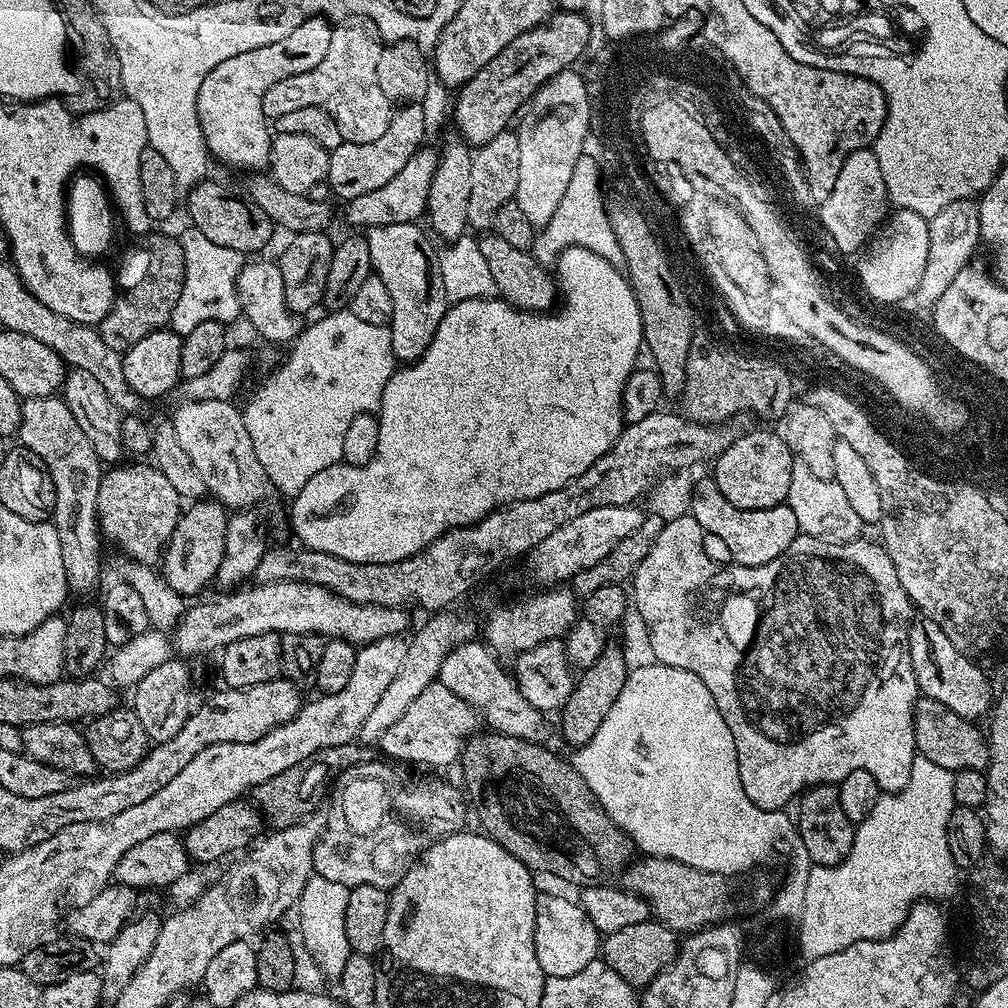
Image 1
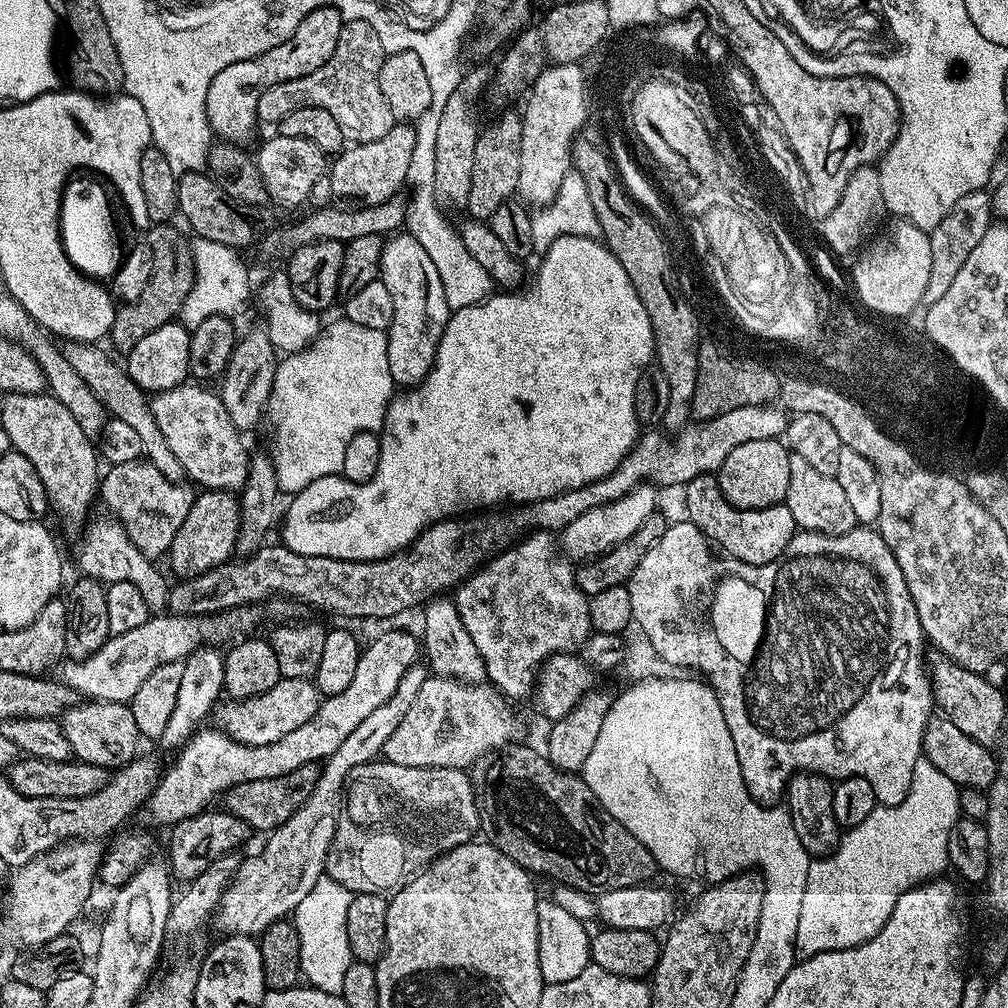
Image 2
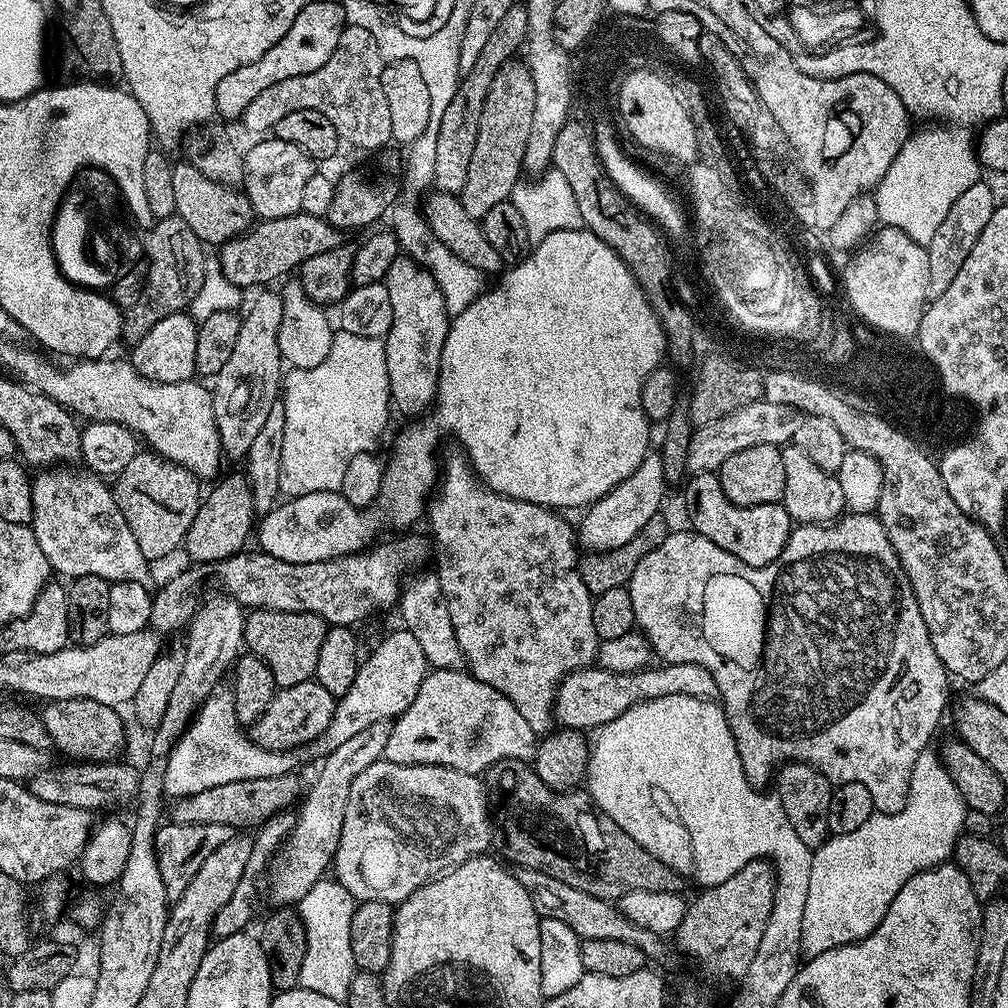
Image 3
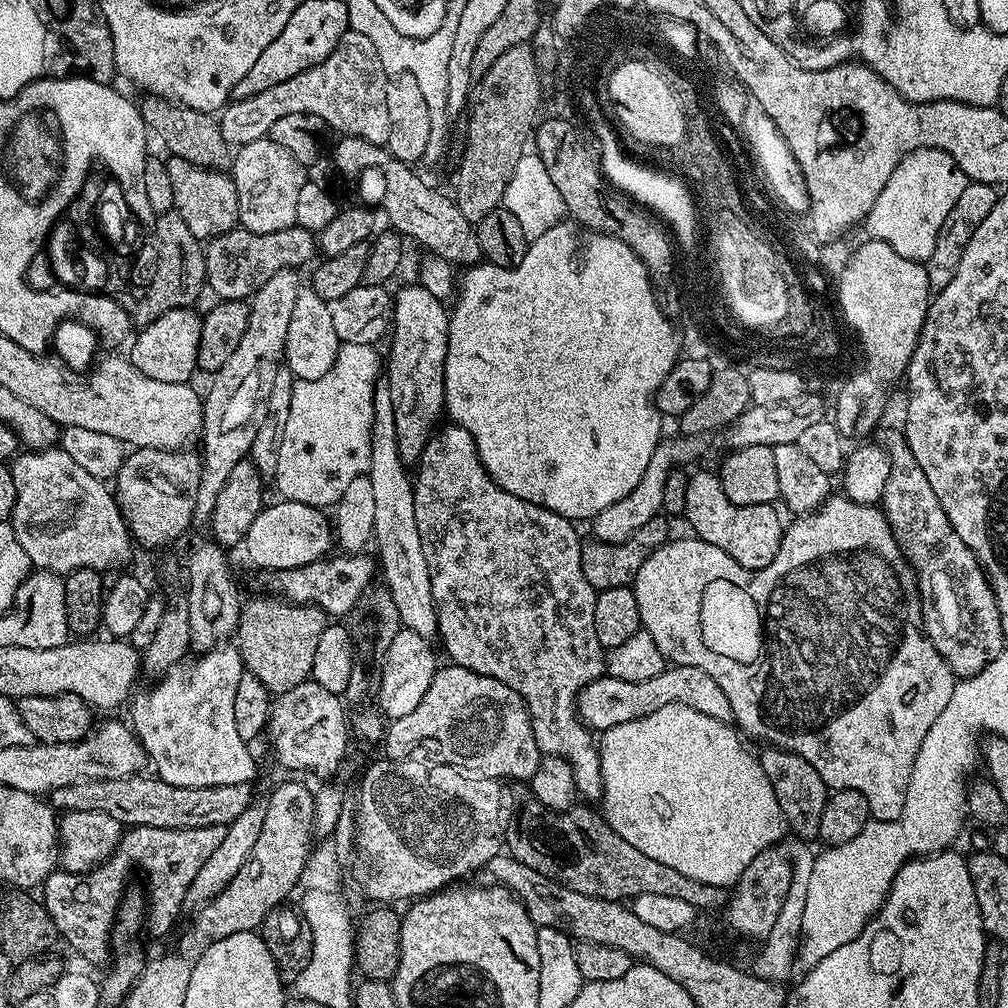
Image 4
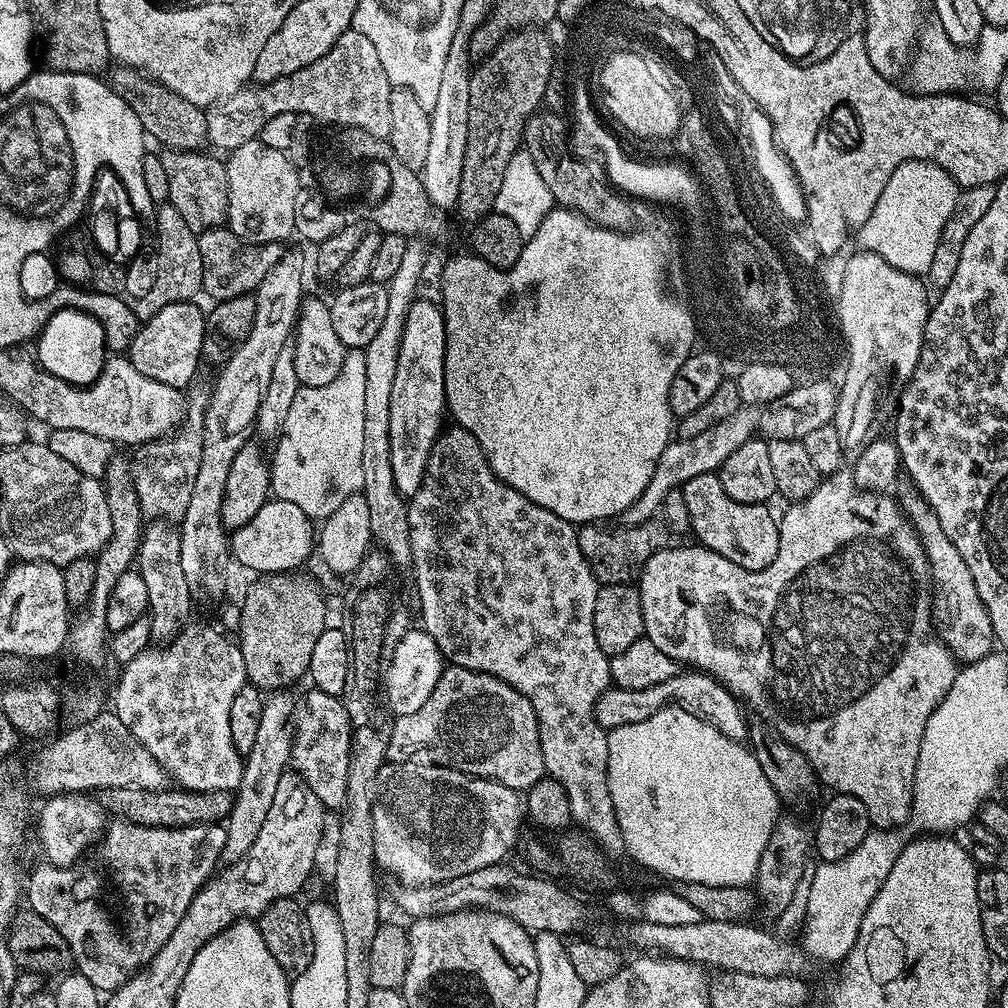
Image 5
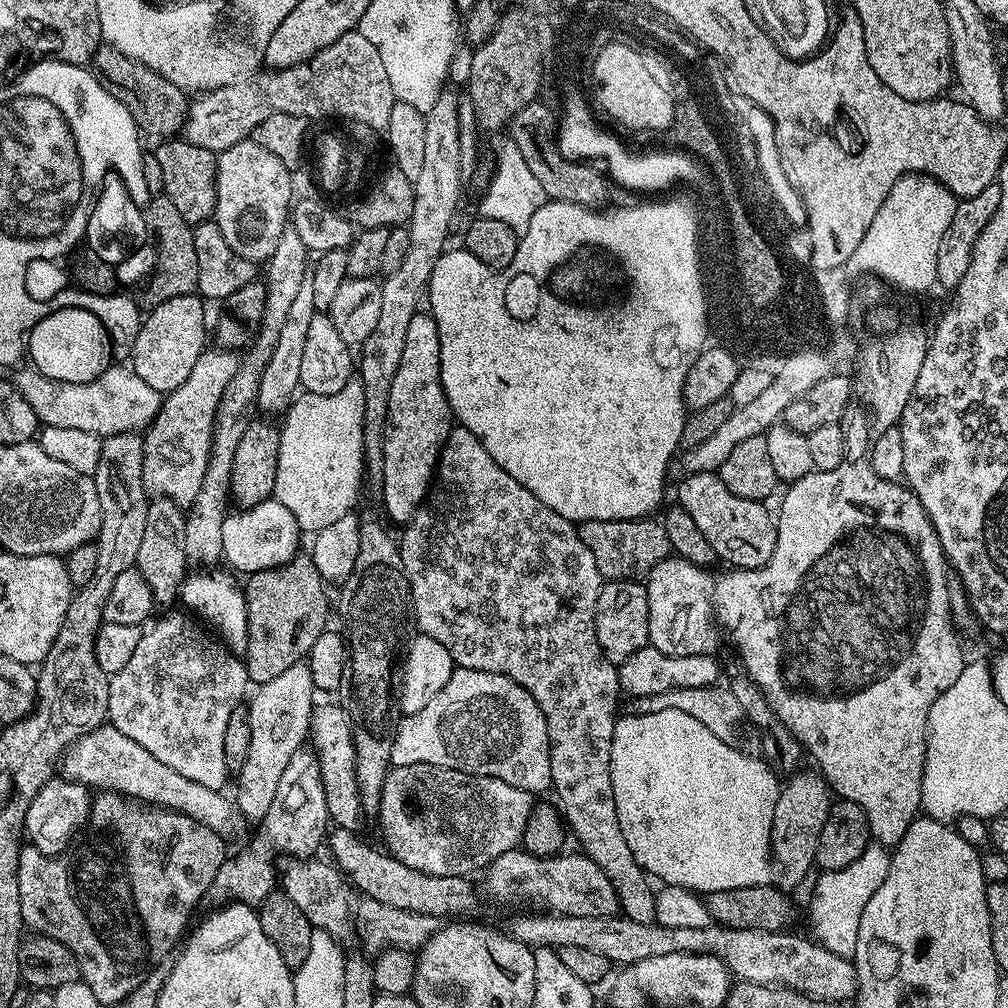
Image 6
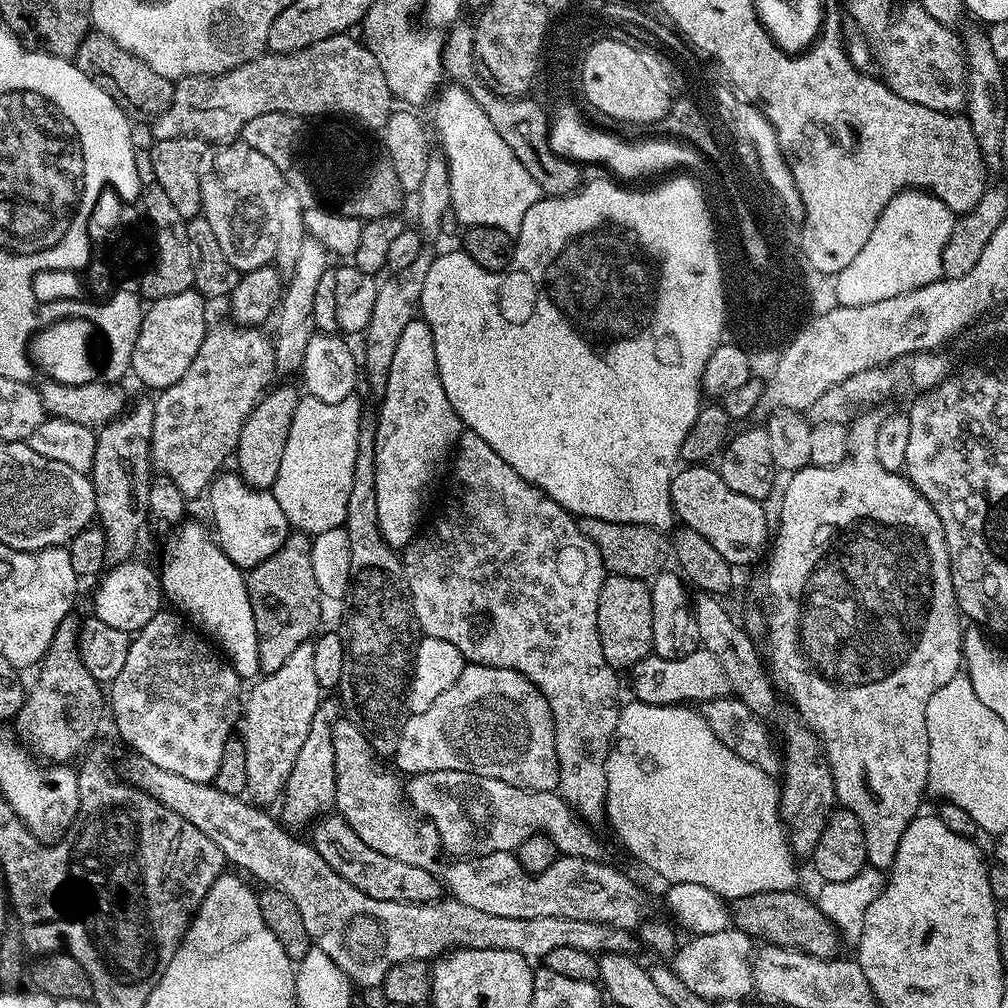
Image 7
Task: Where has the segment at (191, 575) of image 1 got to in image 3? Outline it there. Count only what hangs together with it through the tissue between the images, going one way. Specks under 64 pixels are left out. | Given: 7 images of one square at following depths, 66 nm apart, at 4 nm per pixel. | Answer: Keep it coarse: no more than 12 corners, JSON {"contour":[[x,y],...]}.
{"contour":[[243,471],[201,499],[182,545],[192,562],[245,551],[258,520]]}

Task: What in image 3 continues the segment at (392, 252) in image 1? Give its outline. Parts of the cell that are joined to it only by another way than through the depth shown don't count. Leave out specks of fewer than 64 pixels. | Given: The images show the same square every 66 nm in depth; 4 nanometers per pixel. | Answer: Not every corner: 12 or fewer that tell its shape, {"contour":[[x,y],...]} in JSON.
{"contour":[[413,259],[382,282],[383,337],[388,395],[404,418],[436,399],[450,317]]}

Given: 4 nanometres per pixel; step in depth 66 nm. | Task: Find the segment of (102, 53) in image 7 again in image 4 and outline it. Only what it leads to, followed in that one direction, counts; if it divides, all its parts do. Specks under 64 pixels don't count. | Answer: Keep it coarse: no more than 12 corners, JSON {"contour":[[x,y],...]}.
{"contour":[[151,94],[145,129],[171,155],[224,170],[233,149],[213,113]]}

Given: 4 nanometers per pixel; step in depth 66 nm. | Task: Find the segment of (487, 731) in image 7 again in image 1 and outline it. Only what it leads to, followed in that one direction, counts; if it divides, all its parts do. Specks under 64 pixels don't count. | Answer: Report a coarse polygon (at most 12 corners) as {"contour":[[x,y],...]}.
{"contour":[[439,682],[378,742],[393,761],[455,765],[478,713]]}

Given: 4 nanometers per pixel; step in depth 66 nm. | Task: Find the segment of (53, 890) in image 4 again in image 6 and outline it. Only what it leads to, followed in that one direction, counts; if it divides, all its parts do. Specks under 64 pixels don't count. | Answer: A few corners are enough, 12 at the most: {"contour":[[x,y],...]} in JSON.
{"contour":[[100,792],[21,847],[33,933],[101,1006],[177,951],[226,859],[181,812]]}

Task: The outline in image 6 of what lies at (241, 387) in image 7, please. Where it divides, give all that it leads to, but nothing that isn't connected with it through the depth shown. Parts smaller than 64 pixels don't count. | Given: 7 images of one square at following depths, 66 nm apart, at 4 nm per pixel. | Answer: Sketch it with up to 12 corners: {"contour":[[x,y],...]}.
{"contour":[[204,351],[143,433],[149,497],[198,498],[241,362]]}

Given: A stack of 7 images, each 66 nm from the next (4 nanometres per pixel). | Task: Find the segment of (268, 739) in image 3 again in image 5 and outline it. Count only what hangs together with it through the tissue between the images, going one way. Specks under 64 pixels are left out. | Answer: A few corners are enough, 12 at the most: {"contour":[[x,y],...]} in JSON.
{"contour":[[341,697],[294,708],[291,767],[343,809],[352,724]]}

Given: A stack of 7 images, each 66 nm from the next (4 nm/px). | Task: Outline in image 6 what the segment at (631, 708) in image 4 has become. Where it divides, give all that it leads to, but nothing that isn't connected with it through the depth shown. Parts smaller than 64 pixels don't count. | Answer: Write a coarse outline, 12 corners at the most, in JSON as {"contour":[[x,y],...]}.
{"contour":[[731,687],[635,697],[635,715],[682,710],[747,756],[760,739]]}

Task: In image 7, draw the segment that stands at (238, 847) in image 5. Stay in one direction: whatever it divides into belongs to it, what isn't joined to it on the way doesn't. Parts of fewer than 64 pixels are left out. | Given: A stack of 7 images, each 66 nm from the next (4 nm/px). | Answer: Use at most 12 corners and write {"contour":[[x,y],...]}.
{"contour":[[314,643],[244,704],[247,795],[281,799],[322,689]]}

